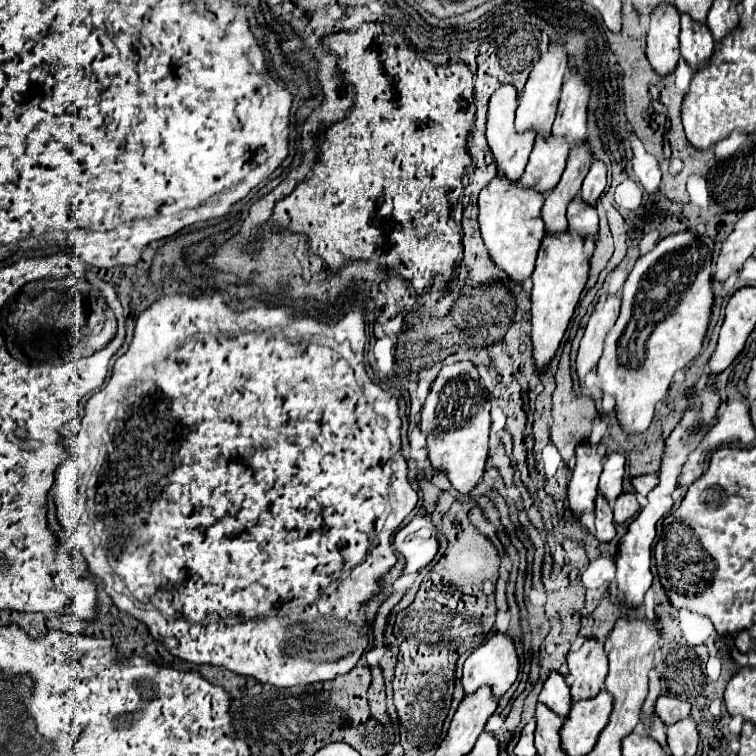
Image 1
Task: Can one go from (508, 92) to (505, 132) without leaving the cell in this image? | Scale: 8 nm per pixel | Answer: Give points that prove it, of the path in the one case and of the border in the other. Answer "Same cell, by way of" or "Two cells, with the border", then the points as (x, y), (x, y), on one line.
Same cell, by way of (507, 112)

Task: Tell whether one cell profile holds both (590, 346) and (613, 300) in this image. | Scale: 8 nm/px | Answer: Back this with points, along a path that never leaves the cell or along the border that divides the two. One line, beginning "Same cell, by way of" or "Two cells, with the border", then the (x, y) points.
Same cell, by way of (603, 323)

